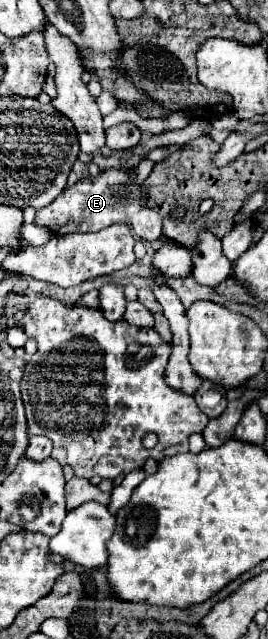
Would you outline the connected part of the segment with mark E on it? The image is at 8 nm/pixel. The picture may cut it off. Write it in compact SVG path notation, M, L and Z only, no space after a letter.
M107 168L99 172L97 180L83 178L73 186L67 186L59 198L55 198L43 210L37 210L33 224L45 226L53 234L73 234L73 232L99 232L107 226L123 222L133 228L141 240L157 240L163 234L161 216L157 210L147 206L147 190L137 184L137 174L129 168Z

